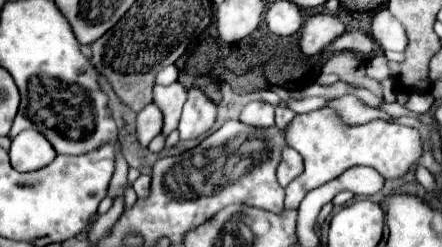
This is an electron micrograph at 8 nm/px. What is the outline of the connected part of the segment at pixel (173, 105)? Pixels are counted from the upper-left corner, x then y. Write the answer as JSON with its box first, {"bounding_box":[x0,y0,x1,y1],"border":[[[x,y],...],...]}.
{"bounding_box":[154,81,186,137],"border":[[[178,81],[168,87],[162,85],[154,87],[154,103],[160,107],[164,115],[164,127],[162,127],[164,137],[168,137],[178,127],[184,101],[186,101],[186,89]]]}

